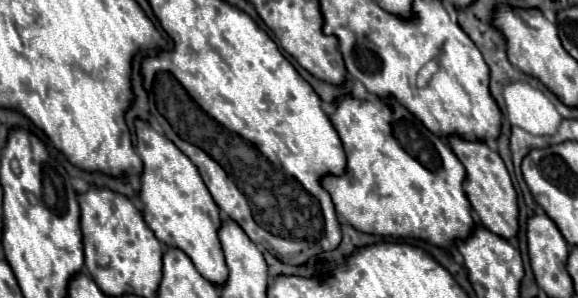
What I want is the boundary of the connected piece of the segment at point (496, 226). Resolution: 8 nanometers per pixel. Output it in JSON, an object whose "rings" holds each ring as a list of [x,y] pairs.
{"rings":[[[450,137],[450,147],[456,153],[456,157],[462,161],[462,165],[466,167],[466,193],[468,199],[474,207],[474,211],[478,213],[480,223],[492,231],[494,235],[502,237],[502,239],[512,239],[518,235],[518,195],[516,189],[512,185],[512,179],[508,175],[508,169],[504,165],[504,161],[500,159],[500,155],[496,151],[492,151],[486,143],[476,143],[476,141],[466,141],[460,137]]]}

